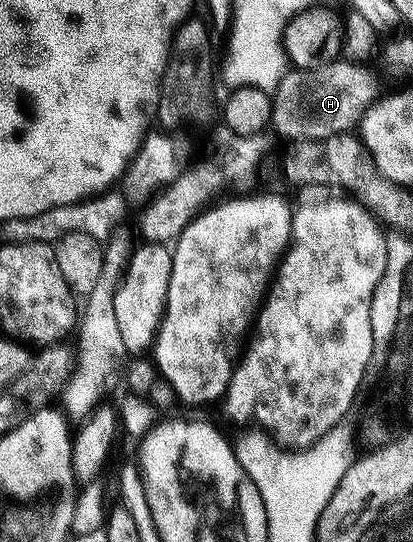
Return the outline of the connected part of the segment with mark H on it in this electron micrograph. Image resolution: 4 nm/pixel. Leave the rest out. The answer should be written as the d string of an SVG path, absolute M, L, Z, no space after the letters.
M338 59L314 69L290 68L277 84L273 98L271 129L290 142L310 141L348 133L377 99L379 90L365 67Z

